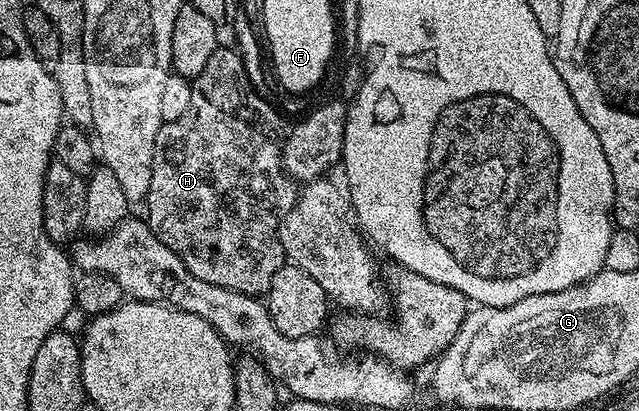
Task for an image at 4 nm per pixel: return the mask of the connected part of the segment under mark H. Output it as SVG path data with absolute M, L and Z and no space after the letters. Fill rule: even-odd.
M216 48L213 55L209 55L209 63L205 63L201 75L197 75L191 81L192 97L189 99L189 107L181 119L165 121L157 131L157 139L153 143L153 179L149 179L149 191L145 198L147 214L145 220L147 226L193 271L197 279L205 279L205 283L217 283L217 287L225 287L229 291L244 293L250 297L259 297L266 294L267 288L273 283L273 275L277 275L279 268L285 264L283 256L283 245L279 241L279 225L289 215L293 203L299 198L300 186L292 178L287 176L283 169L283 141L281 133L279 137L279 113L255 90L251 77L247 74L247 65L239 54L238 48L220 49Z

